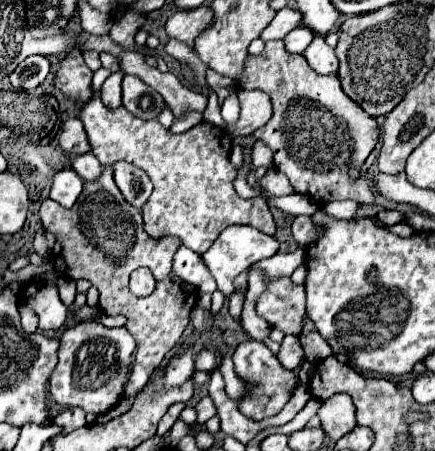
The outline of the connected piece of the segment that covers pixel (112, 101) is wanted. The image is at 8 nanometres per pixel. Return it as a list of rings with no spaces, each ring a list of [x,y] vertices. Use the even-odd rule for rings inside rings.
[[[113,73],[101,87],[99,91],[99,97],[101,101],[111,107],[111,109],[117,109],[121,107],[121,79],[123,79],[123,73]]]

